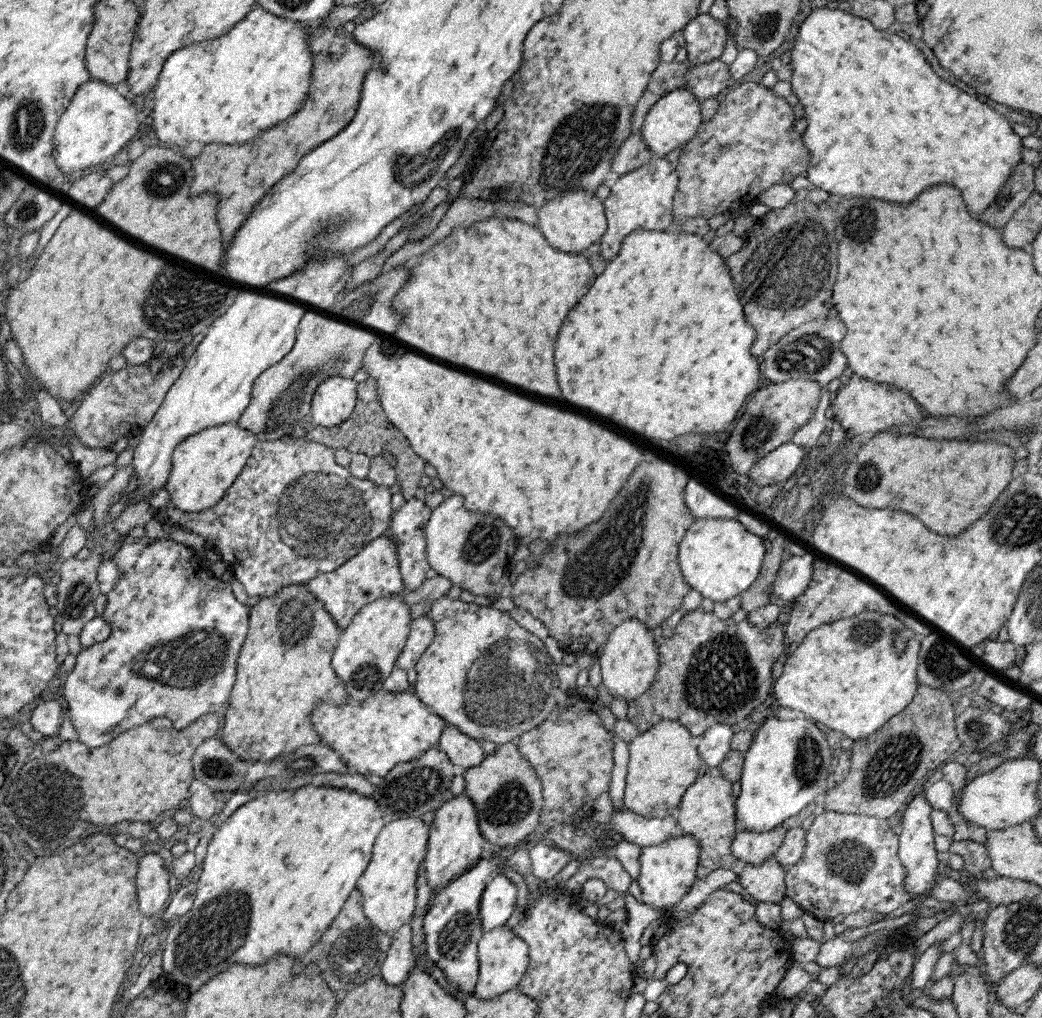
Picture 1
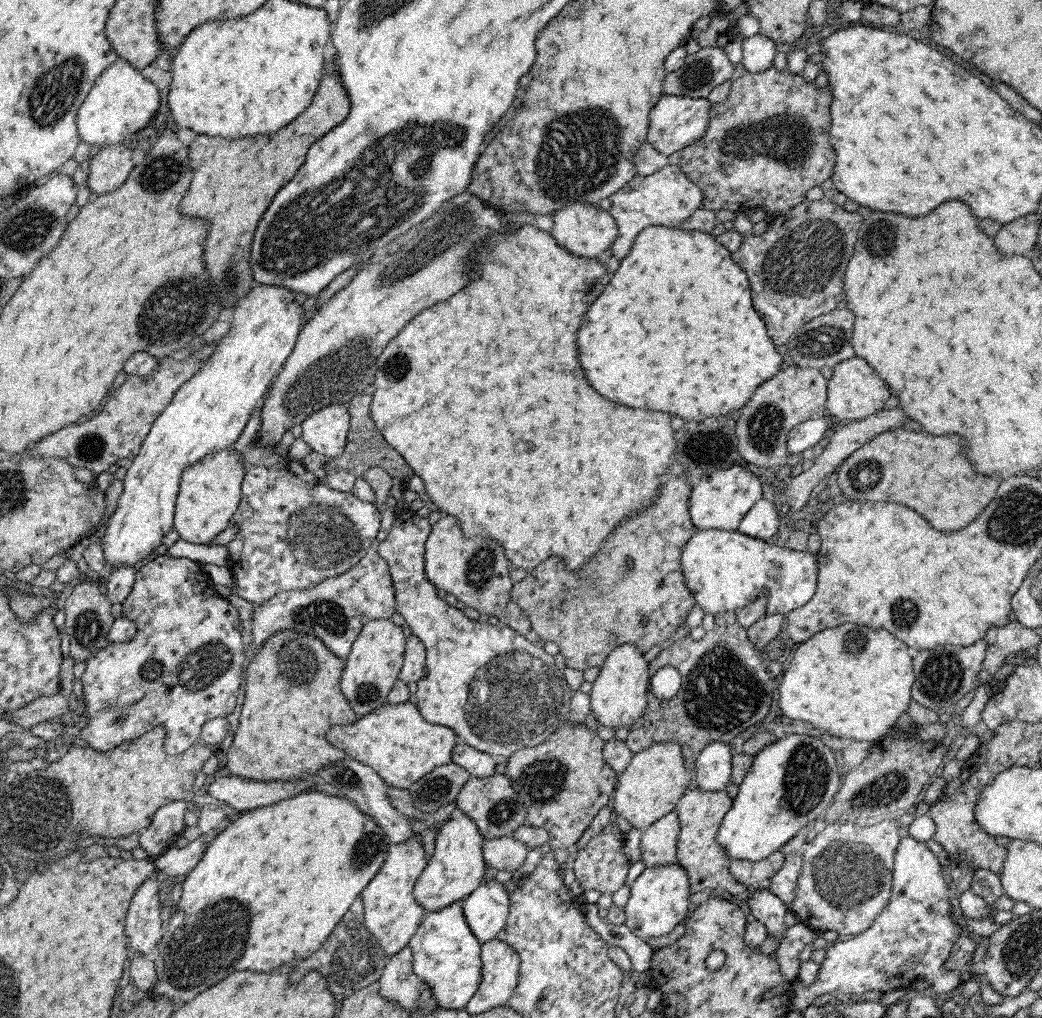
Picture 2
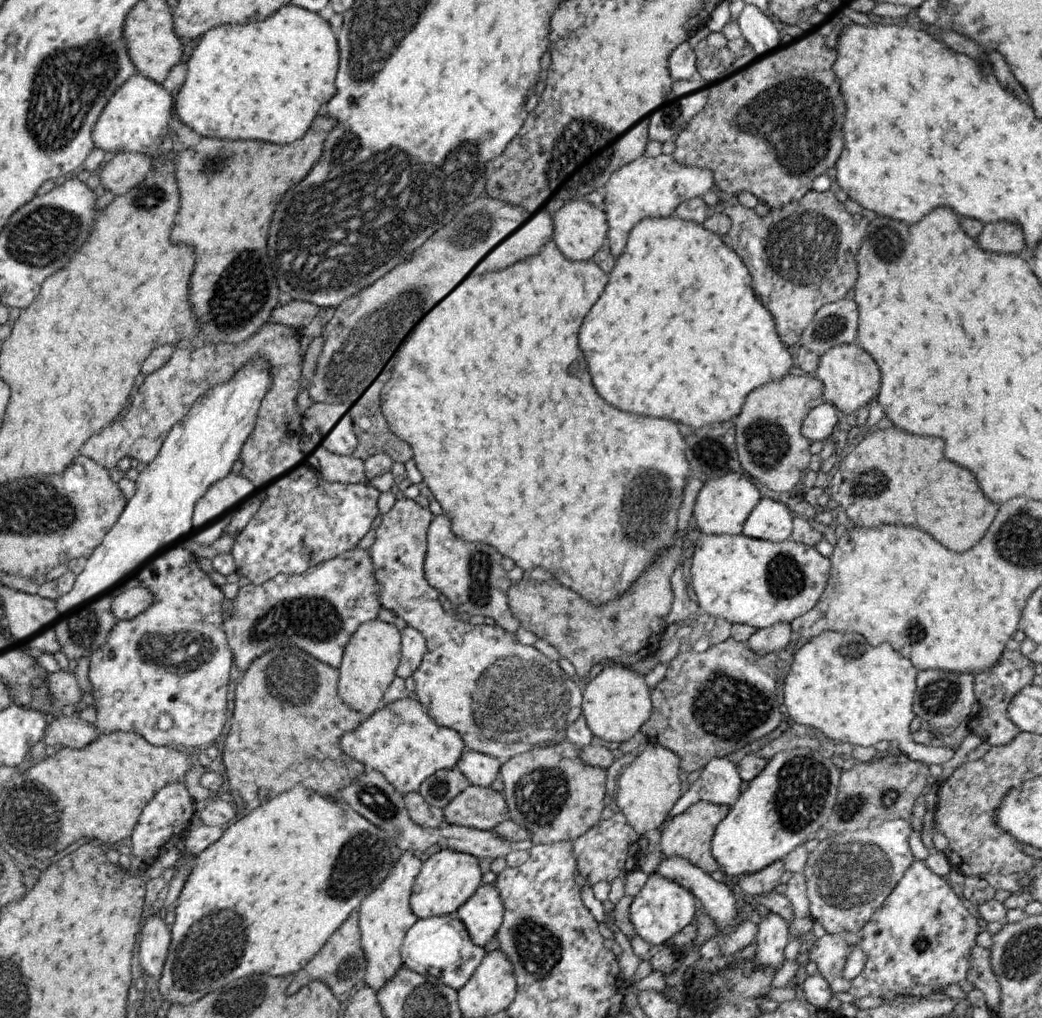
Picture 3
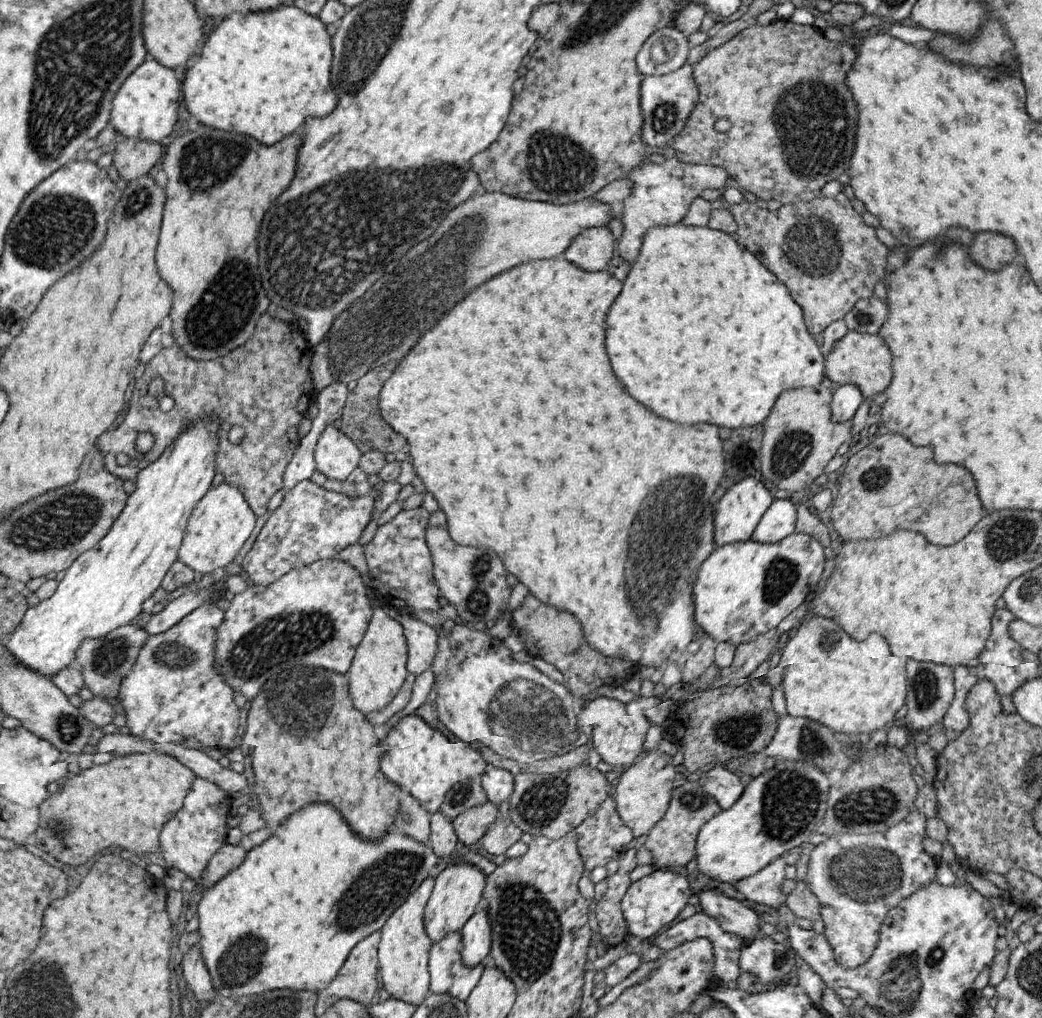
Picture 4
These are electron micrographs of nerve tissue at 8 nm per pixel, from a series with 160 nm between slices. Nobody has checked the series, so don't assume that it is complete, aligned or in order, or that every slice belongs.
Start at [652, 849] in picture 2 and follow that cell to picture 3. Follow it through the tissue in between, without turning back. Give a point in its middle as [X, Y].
[718, 902]

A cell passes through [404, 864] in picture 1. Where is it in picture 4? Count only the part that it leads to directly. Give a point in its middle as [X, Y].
[402, 950]

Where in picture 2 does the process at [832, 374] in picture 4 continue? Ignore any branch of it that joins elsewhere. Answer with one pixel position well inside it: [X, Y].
[855, 392]

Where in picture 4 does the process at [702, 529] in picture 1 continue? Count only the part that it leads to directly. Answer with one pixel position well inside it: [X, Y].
[743, 592]

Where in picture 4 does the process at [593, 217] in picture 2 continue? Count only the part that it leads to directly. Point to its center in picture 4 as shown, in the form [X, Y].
[590, 252]

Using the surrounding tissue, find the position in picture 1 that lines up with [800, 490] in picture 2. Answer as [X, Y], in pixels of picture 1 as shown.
[793, 511]

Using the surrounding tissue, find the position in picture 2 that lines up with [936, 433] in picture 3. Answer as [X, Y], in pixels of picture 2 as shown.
[933, 434]

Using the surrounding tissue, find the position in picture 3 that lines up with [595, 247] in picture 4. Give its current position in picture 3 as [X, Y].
[588, 246]

